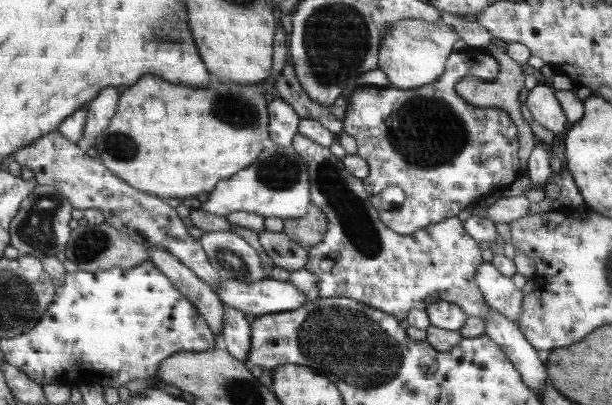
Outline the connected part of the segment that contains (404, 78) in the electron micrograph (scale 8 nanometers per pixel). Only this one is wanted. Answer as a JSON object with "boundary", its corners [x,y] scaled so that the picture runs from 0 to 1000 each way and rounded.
{"boundary":[[[655,47],[636,62],[623,101],[619,168],[629,178],[636,212],[670,222],[698,212],[724,188],[732,163],[730,138],[737,133],[737,109],[750,99],[750,81],[724,49],[698,54]]]}

